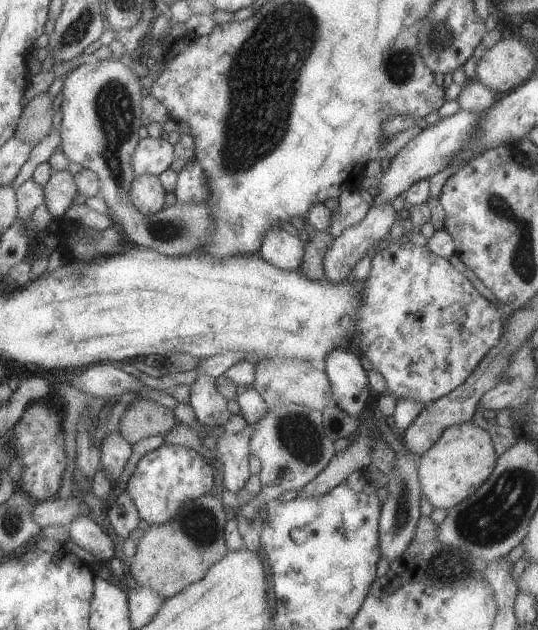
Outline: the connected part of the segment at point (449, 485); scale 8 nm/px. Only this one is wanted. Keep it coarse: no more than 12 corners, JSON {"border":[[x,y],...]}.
{"border":[[448,427],[419,460],[421,495],[448,510],[497,463],[487,431]]}

